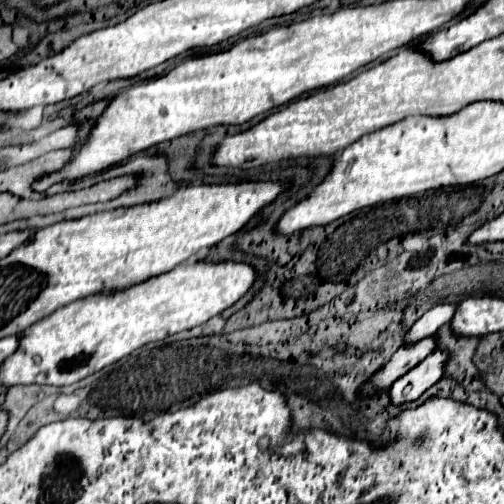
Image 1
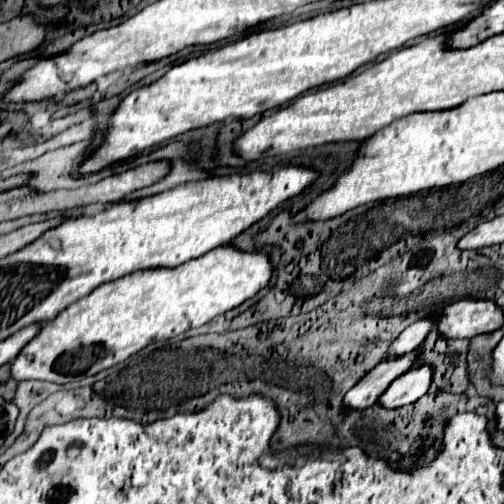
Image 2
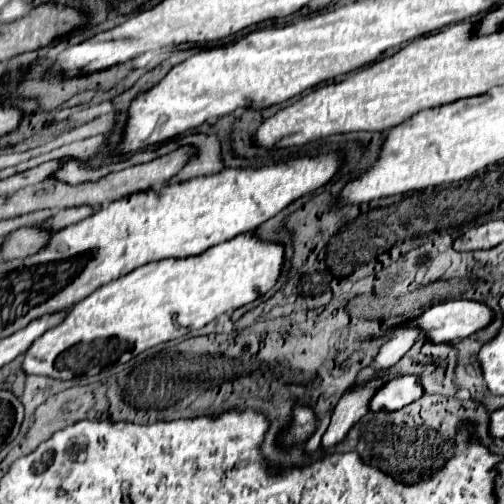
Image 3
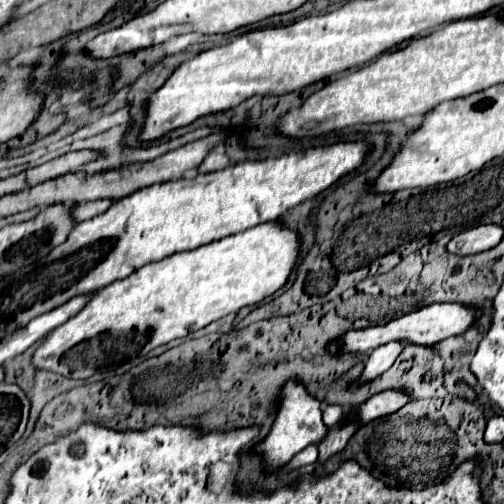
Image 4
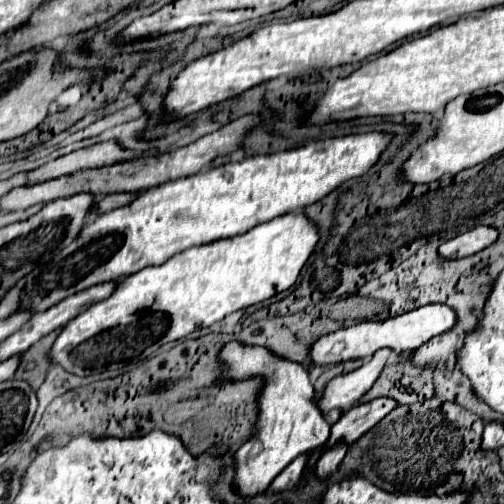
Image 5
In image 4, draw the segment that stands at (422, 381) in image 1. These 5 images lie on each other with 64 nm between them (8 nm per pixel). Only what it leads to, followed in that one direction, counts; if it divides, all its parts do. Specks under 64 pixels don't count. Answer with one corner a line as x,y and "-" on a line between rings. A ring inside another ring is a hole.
384,390
384,392
378,392
372,398
368,398
364,404
356,406
356,418
360,422
370,422
378,416
400,410
410,400
412,400
412,394
408,394
404,390

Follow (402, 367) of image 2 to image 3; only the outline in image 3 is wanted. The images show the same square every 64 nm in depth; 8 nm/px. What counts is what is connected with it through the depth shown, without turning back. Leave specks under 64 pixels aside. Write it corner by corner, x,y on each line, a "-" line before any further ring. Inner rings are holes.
376,378
366,384
354,386
352,390
348,390
342,396
342,400
338,402
338,406
332,412
332,420
322,438
322,446
334,446
340,440
344,440
346,432
368,412
368,404
370,404
372,396
384,386
384,382
386,380

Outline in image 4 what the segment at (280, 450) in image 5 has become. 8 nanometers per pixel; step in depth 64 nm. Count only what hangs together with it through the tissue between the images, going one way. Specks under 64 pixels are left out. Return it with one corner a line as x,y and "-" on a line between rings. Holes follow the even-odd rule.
288,380
288,384
282,390
284,390
284,396
282,396
280,412
274,420
274,426
272,426
270,434
266,436
266,440
260,442
258,448
256,448
258,452
264,454
264,460
266,460
266,466
268,466
270,472
288,464
292,460
292,456
296,456
308,444
318,444
328,432
328,428
322,422
320,402
314,400
312,396
308,396
304,386
296,384
294,380

